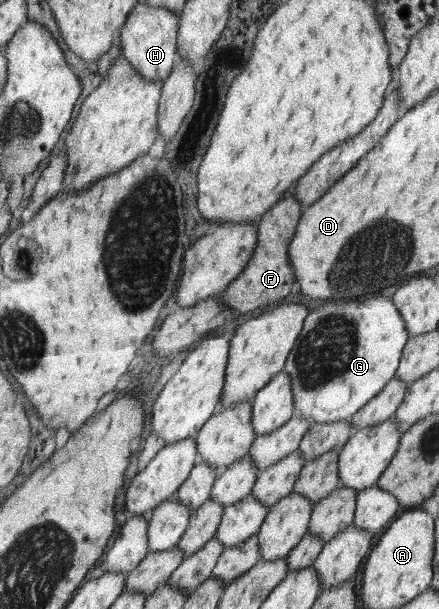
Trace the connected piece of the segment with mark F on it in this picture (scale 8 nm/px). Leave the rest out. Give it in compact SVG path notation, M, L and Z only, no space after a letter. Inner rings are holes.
M286 198L274 210L269 210L266 218L258 222L258 244L249 265L241 276L234 280L223 295L224 305L237 314L249 314L254 310L272 308L276 302L287 299L296 293L295 272L289 257L289 246L297 233L298 223L303 215L303 208L297 198Z

